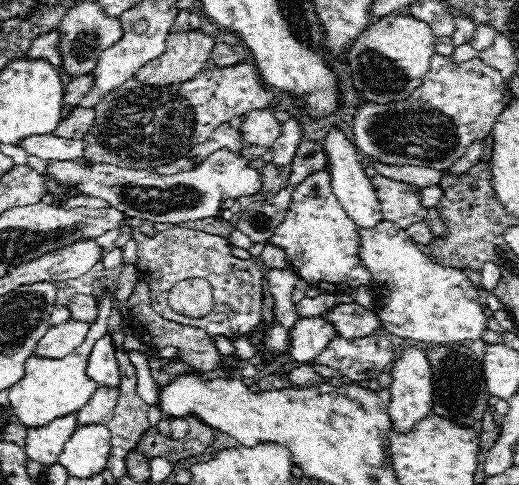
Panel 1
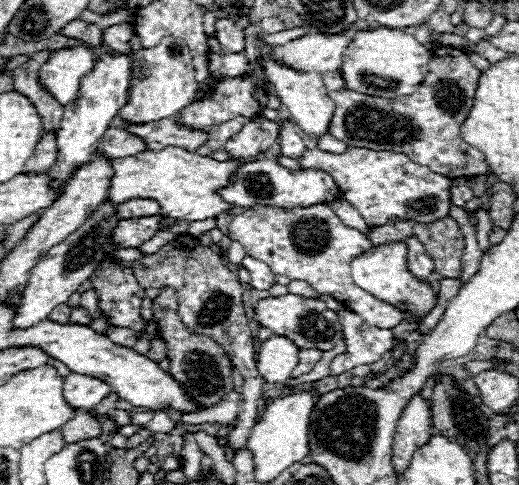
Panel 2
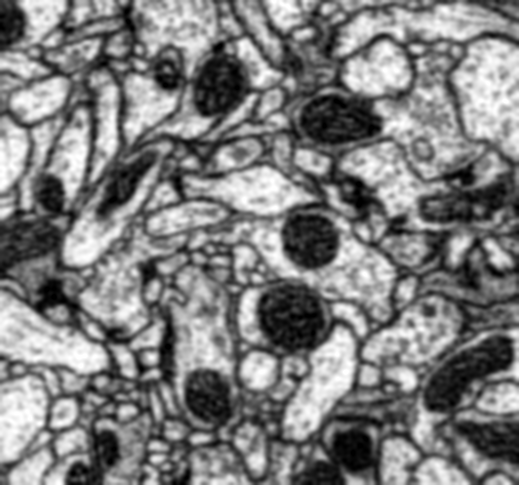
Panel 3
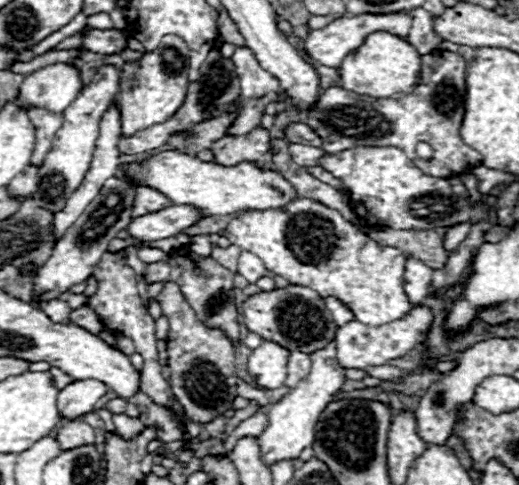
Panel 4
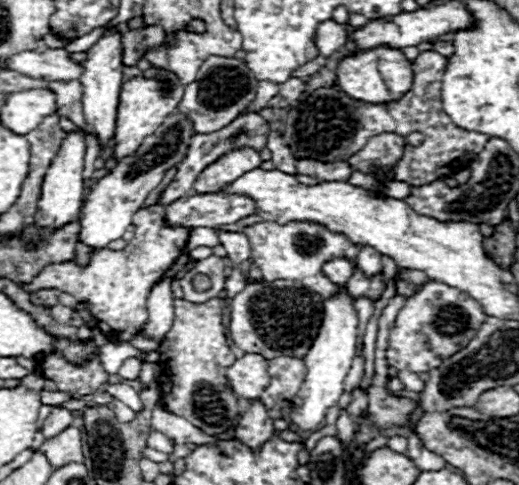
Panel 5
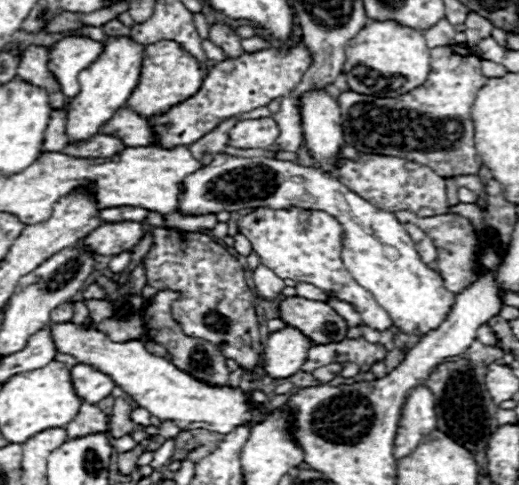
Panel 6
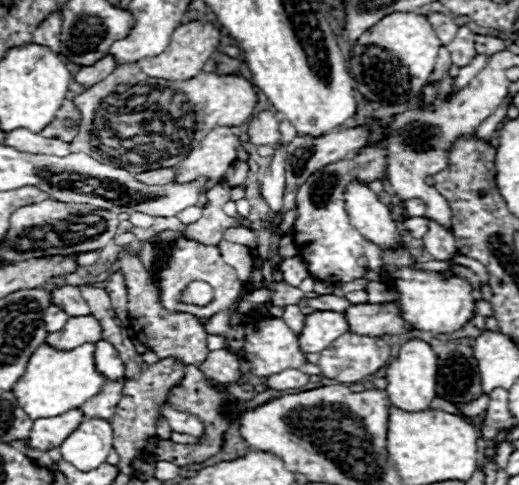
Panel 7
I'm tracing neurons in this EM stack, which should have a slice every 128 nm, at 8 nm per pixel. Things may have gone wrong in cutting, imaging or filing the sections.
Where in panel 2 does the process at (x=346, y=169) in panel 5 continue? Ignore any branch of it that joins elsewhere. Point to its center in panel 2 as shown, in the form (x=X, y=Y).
(x=292, y=145)

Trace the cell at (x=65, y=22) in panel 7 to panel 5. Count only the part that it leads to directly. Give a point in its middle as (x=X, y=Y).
(x=23, y=111)

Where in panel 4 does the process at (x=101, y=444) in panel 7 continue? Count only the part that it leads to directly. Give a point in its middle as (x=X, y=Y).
(x=70, y=481)

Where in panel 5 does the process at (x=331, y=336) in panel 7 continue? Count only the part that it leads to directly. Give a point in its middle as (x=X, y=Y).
(x=248, y=375)

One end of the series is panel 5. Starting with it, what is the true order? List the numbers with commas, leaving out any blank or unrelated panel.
5, 3, 4, 2, 6, 1, 7

